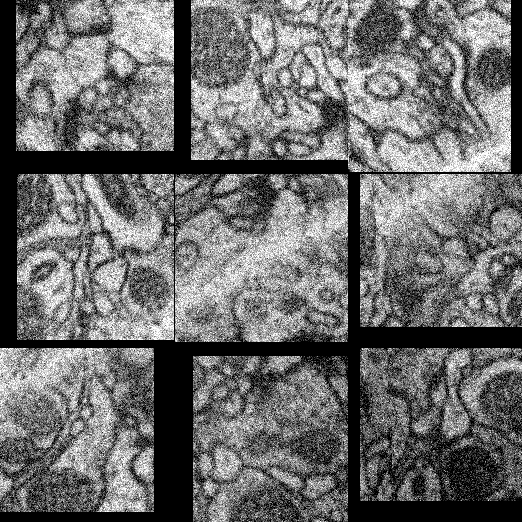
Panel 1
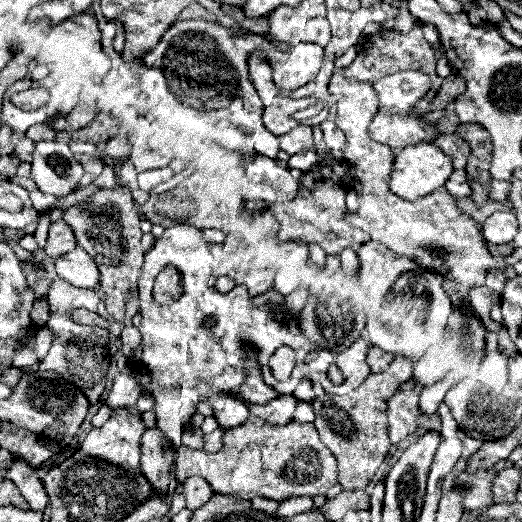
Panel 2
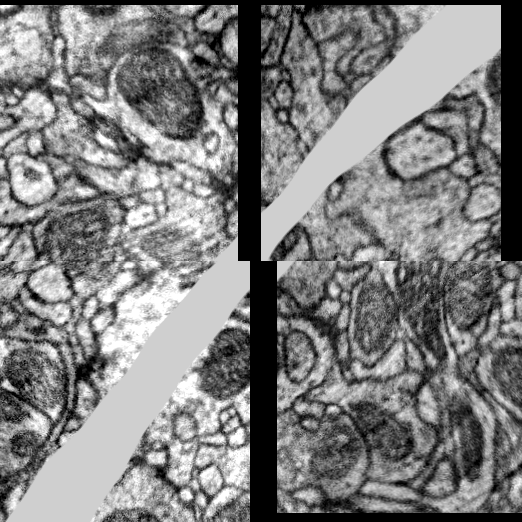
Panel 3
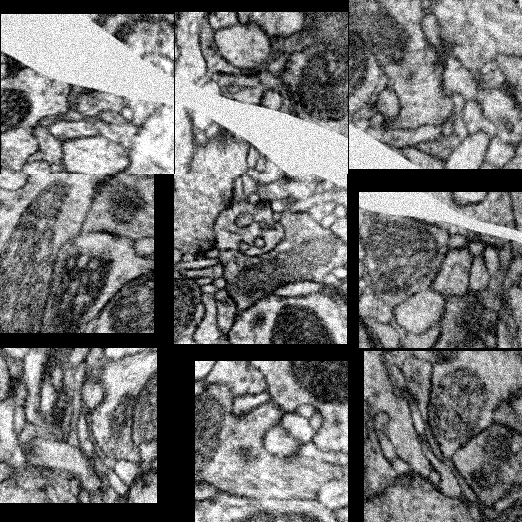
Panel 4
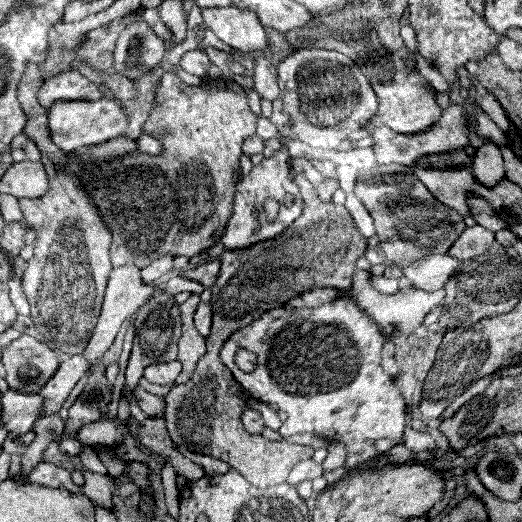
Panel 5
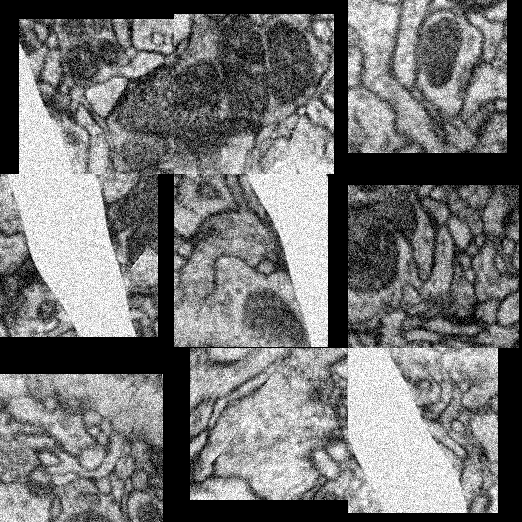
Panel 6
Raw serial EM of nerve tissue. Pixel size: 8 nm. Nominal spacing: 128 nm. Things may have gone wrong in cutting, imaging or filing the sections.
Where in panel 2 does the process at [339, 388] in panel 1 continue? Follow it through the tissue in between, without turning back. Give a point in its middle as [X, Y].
[303, 414]

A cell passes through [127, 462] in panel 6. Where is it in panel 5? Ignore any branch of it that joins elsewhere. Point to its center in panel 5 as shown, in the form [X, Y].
[304, 471]

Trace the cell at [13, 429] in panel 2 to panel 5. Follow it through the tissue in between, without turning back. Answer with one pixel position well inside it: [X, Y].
[504, 406]

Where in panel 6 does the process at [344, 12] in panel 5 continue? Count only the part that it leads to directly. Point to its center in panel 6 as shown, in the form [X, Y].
[393, 198]

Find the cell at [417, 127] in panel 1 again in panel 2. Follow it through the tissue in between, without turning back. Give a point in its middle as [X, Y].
[395, 125]

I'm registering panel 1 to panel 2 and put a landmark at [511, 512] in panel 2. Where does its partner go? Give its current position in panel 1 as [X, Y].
[517, 496]

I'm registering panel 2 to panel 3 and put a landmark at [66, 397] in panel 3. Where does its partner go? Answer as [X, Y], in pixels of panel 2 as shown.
[102, 380]

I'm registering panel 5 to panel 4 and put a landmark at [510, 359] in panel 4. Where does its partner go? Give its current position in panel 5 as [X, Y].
[519, 323]

